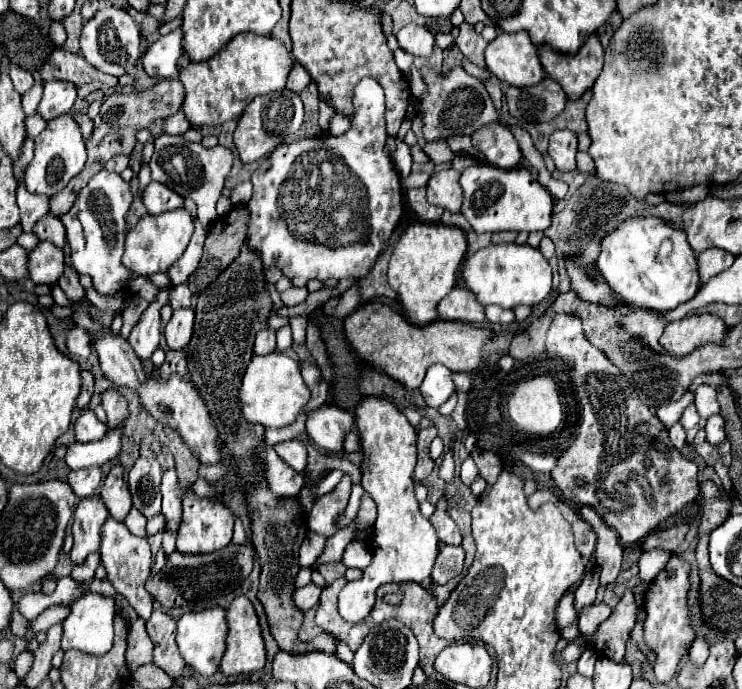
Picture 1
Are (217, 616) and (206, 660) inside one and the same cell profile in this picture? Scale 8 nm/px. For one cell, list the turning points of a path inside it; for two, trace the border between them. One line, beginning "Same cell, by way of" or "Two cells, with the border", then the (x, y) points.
Same cell, by way of (206, 639)

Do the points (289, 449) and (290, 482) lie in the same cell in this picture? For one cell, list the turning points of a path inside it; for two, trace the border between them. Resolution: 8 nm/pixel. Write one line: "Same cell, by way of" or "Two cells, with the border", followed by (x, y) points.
Two cells, with the border (272, 446), (272, 448), (274, 448), (274, 450), (276, 451), (276, 454), (287, 464), (287, 467), (290, 467), (294, 472), (301, 473)

